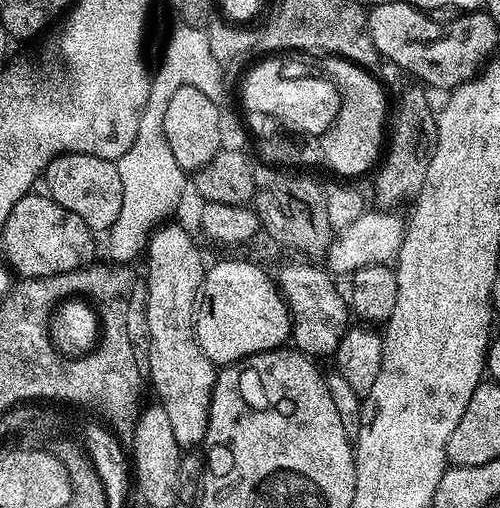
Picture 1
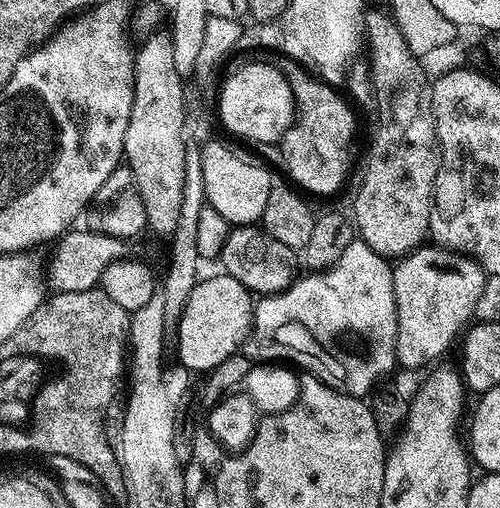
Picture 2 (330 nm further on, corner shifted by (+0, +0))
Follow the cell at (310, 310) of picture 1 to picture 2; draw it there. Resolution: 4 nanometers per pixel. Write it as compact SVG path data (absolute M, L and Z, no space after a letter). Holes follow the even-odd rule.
M236 226L226 238L226 246L222 246L218 257L223 271L229 276L238 278L248 291L261 297L273 296L276 292L284 292L297 279L298 256L286 242L278 242L269 232L260 226Z

